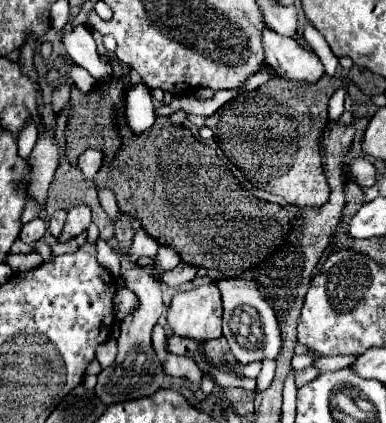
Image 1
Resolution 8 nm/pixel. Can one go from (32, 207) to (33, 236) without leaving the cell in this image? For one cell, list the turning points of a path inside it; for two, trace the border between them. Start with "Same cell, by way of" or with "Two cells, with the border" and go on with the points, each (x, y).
Two cells, with the border (22, 227), (25, 224), (27, 224), (27, 222), (31, 222), (33, 218), (39, 217)

